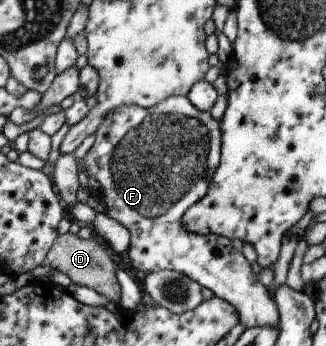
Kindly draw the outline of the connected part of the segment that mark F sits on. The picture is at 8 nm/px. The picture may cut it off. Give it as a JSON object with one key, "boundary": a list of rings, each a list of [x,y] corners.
{"boundary":[[[170,96],[154,104],[153,106],[143,108],[137,105],[120,106],[119,109],[112,110],[101,119],[97,130],[93,133],[95,136],[92,146],[89,148],[82,159],[76,160],[78,162],[79,170],[83,170],[88,176],[92,176],[95,182],[99,184],[99,190],[102,193],[100,199],[104,202],[104,212],[109,218],[115,220],[124,226],[129,233],[130,239],[127,247],[127,258],[131,262],[131,266],[135,271],[148,273],[149,271],[158,271],[159,269],[167,269],[172,271],[179,271],[191,277],[200,287],[209,288],[215,297],[230,304],[237,313],[238,323],[244,328],[249,327],[271,327],[278,330],[278,310],[274,303],[273,297],[268,293],[268,290],[259,281],[258,276],[253,275],[251,267],[245,259],[244,252],[237,252],[231,247],[231,239],[227,237],[216,236],[214,234],[196,235],[185,230],[181,226],[180,218],[183,216],[185,209],[188,209],[192,204],[195,204],[206,193],[209,179],[217,168],[220,159],[220,134],[219,125],[216,120],[211,118],[208,111],[198,111],[189,102],[186,96]]]}

